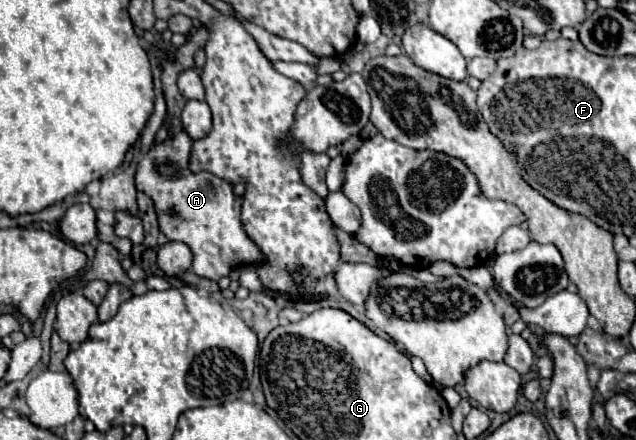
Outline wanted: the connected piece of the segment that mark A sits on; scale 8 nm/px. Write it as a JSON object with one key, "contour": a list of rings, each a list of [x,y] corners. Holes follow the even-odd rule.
{"contour":[[[180,132],[176,136],[172,136],[168,142],[164,140],[158,146],[152,146],[150,152],[138,162],[138,170],[136,170],[136,188],[146,192],[156,206],[156,214],[158,214],[158,224],[160,224],[160,232],[168,238],[168,240],[176,240],[176,242],[184,242],[190,246],[190,250],[194,252],[194,262],[192,262],[192,272],[210,280],[220,280],[222,276],[228,276],[228,272],[234,266],[244,266],[244,264],[254,264],[262,260],[262,254],[258,250],[258,246],[246,236],[242,222],[240,222],[240,204],[242,198],[236,198],[232,192],[232,184],[210,174],[210,172],[190,172],[188,170],[188,156],[190,156],[190,148],[192,148],[192,138],[186,132]],[[160,162],[174,162],[180,168],[180,176],[178,178],[166,178],[162,174],[158,174],[156,164]]]}

